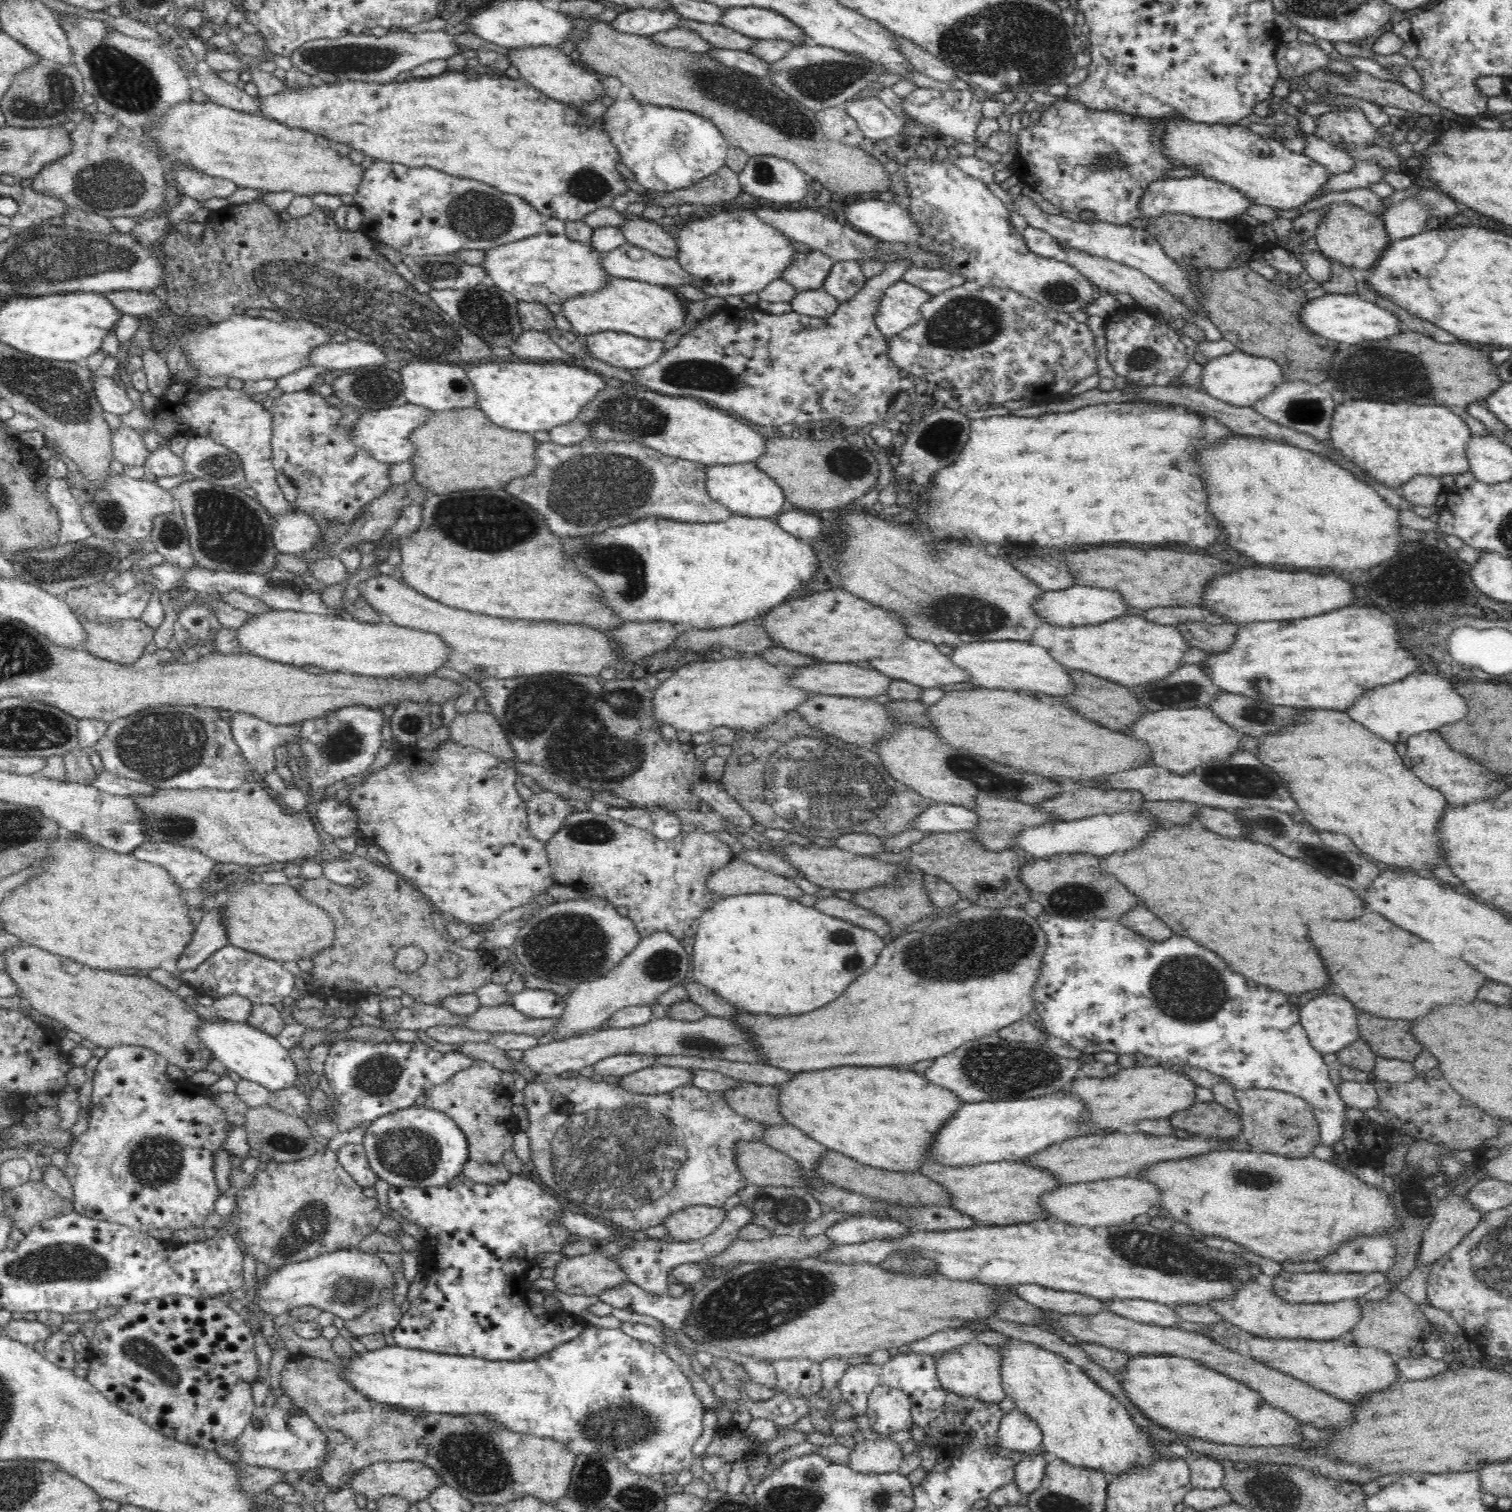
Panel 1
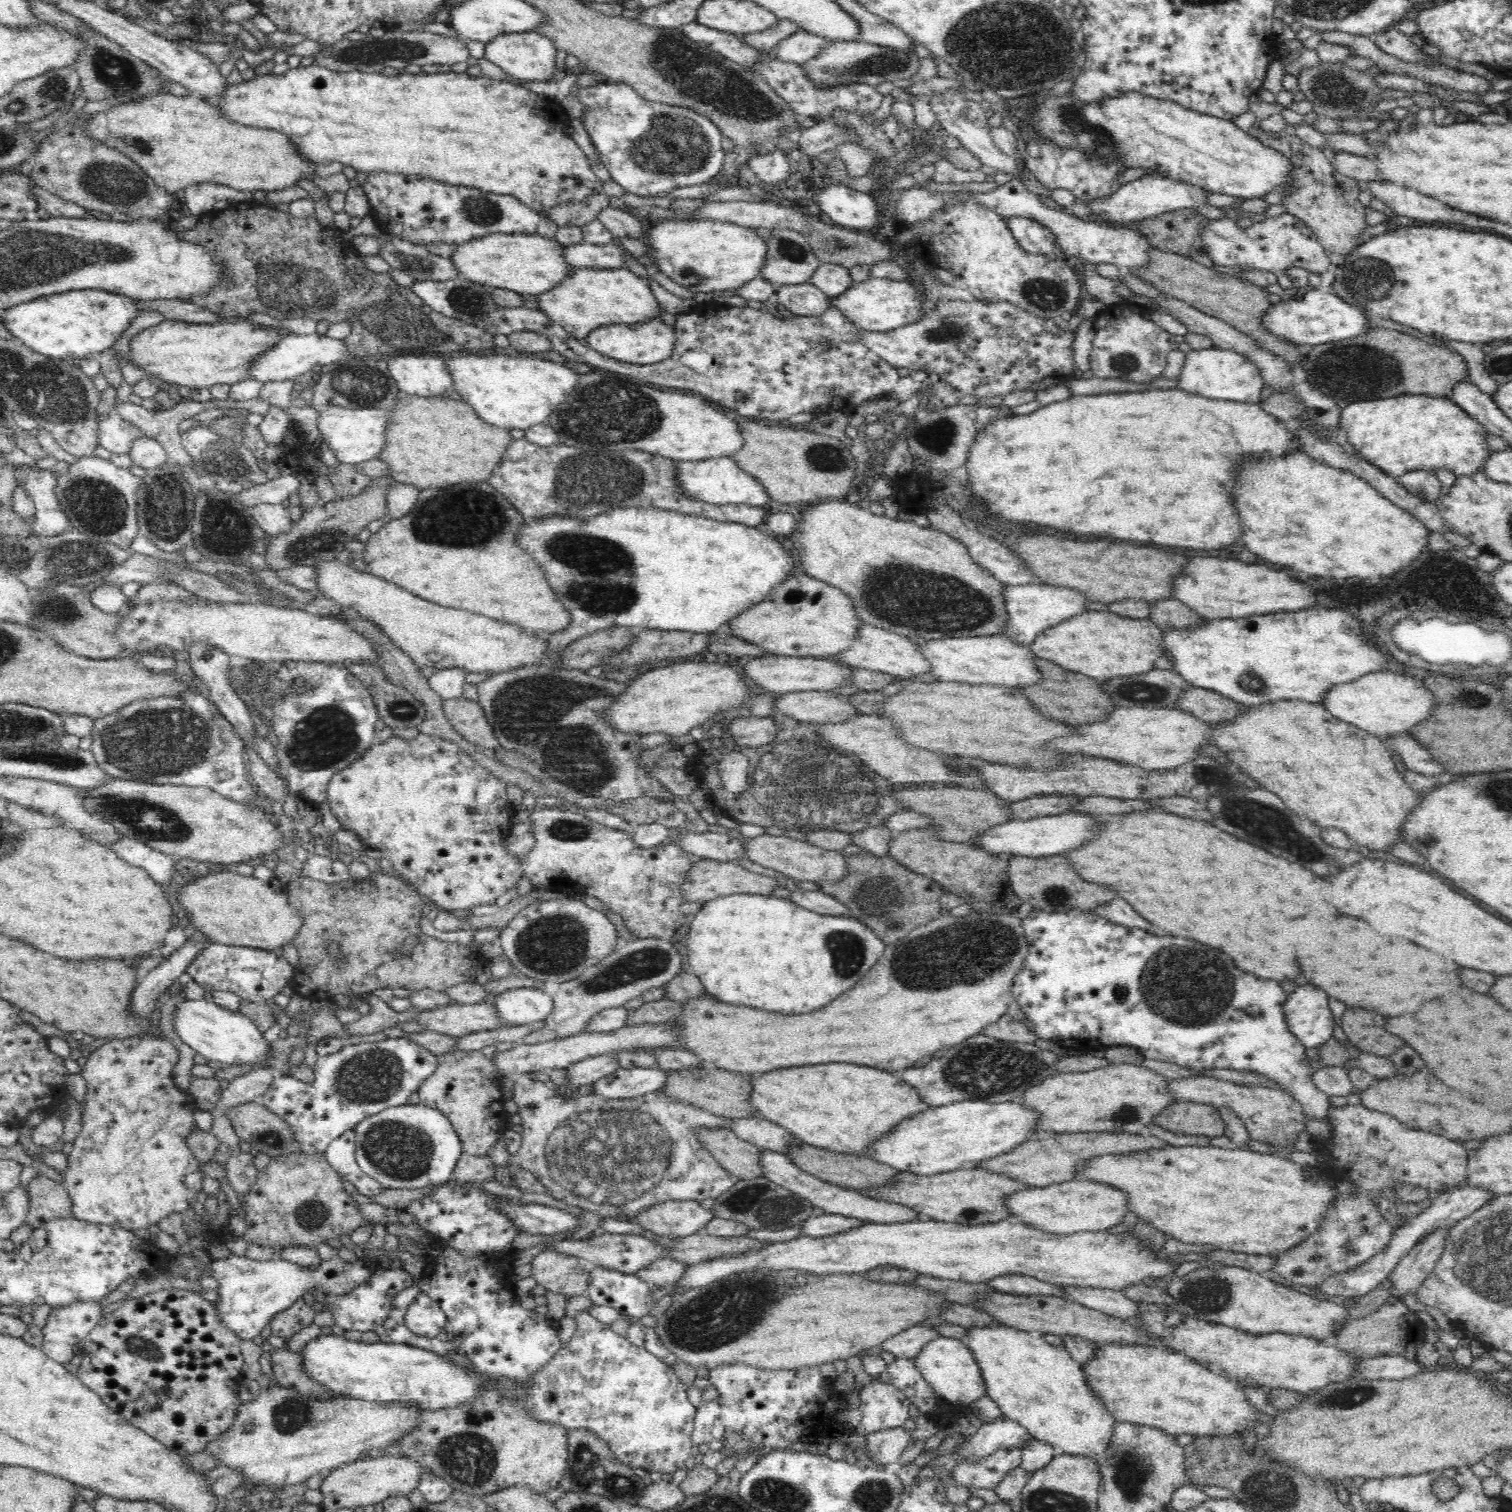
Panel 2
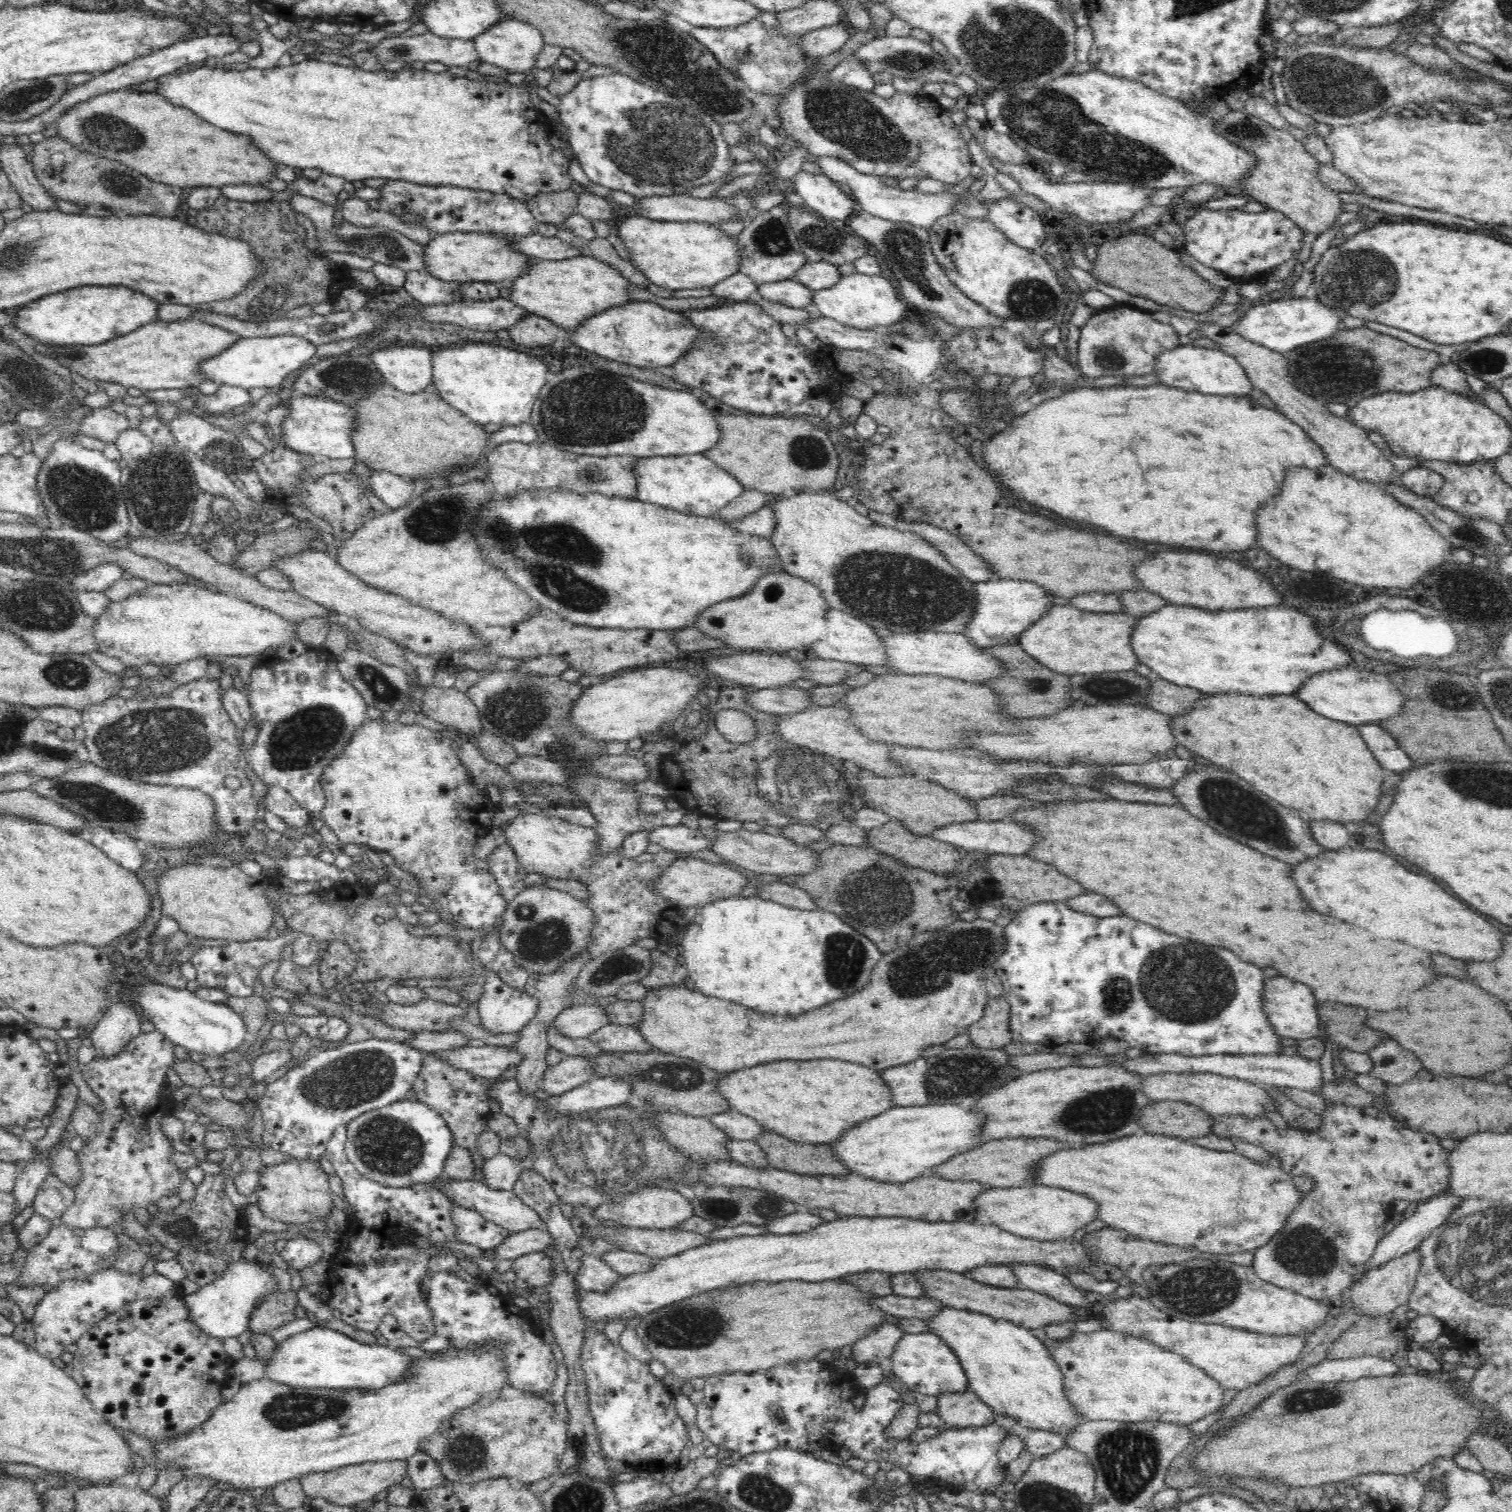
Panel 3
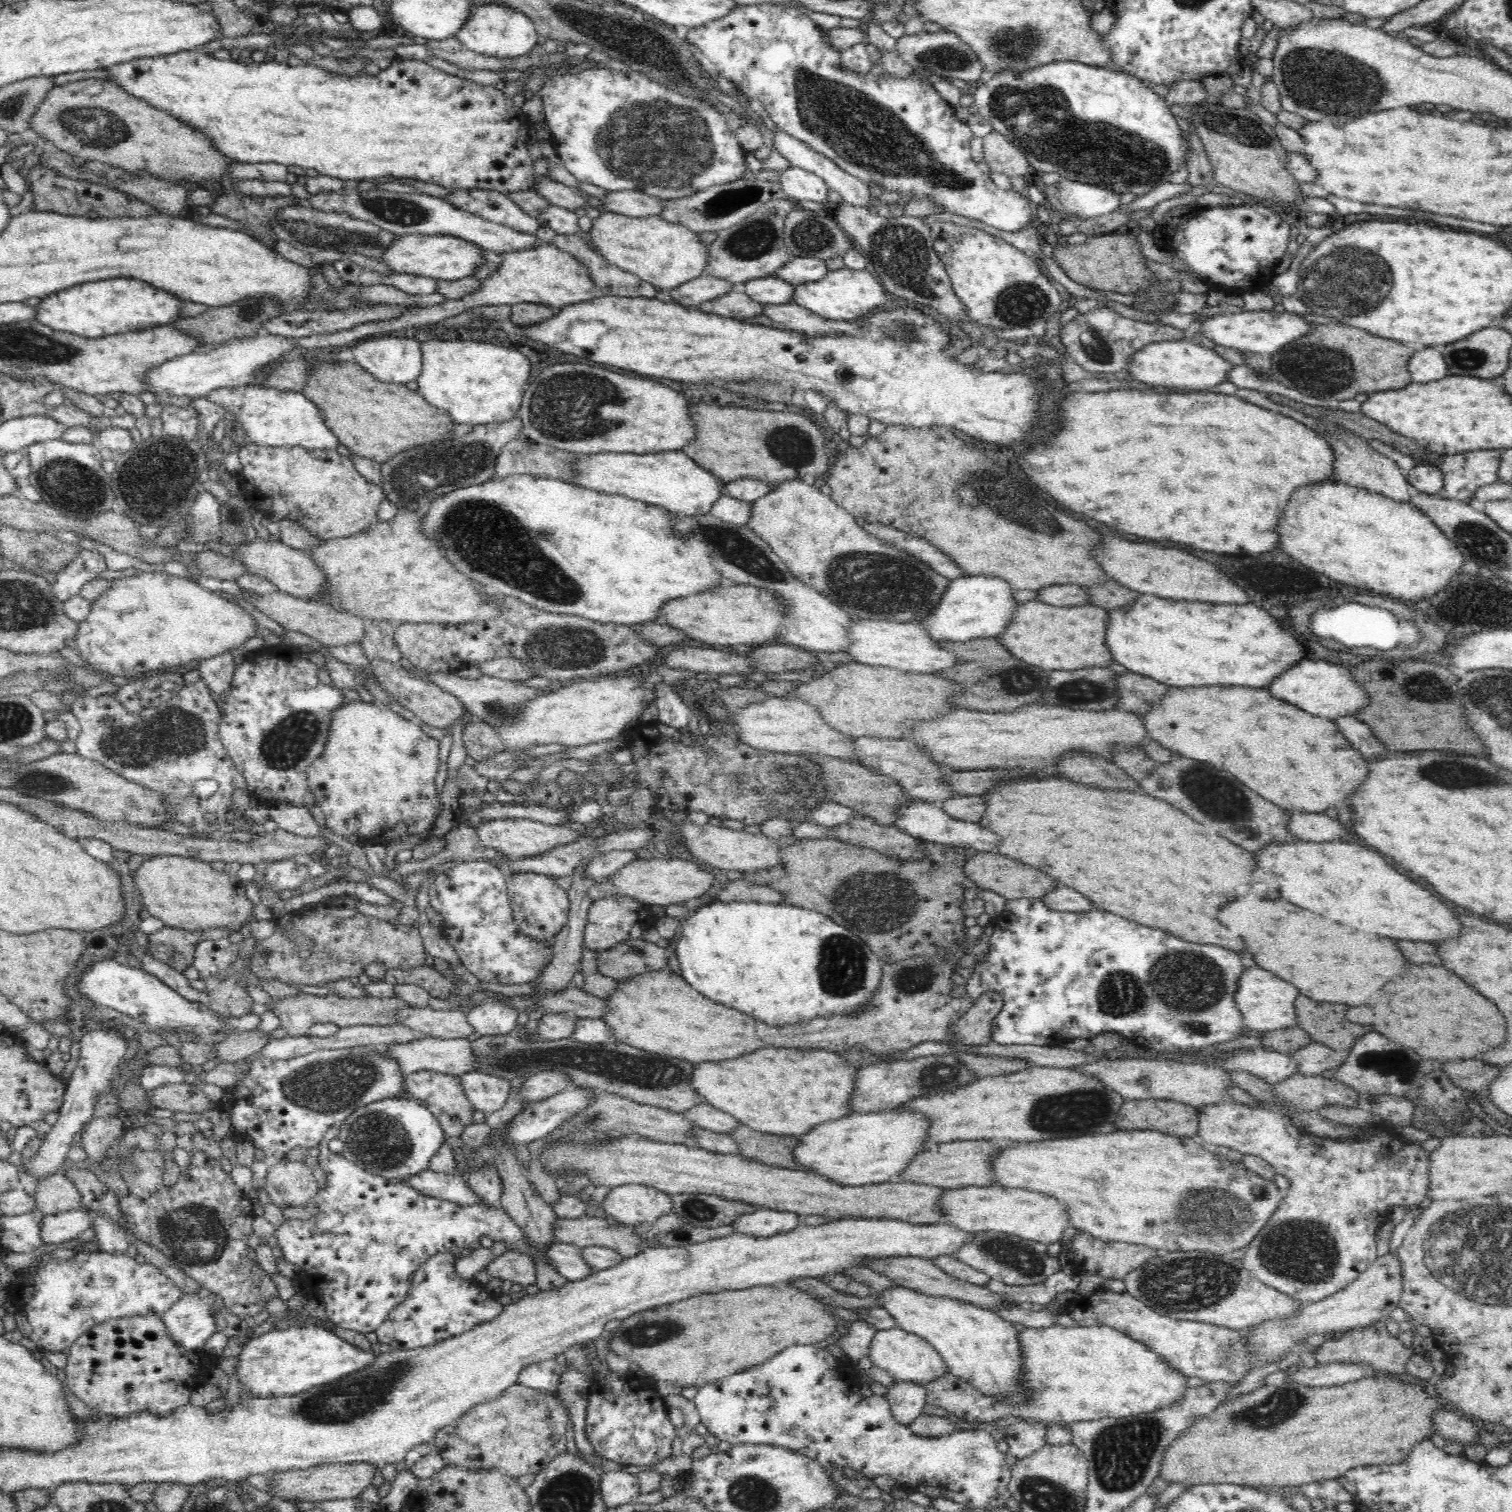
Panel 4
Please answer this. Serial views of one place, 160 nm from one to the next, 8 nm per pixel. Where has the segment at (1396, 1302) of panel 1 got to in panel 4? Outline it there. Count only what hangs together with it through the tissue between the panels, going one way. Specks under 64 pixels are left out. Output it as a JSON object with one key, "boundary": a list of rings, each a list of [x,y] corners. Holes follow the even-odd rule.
{"boundary":[[[1380,1320],[1367,1327],[1356,1327],[1331,1337],[1322,1346],[1316,1348],[1314,1354],[1318,1364],[1334,1364],[1342,1362],[1360,1362],[1378,1368],[1384,1374],[1406,1376],[1408,1359],[1413,1356],[1413,1350],[1406,1348],[1398,1337],[1388,1331],[1388,1327]]]}

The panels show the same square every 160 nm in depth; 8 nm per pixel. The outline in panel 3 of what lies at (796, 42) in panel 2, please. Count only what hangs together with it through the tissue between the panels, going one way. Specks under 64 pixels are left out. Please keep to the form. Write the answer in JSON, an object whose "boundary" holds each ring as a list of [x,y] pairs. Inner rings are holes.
{"boundary":[[[844,21],[836,25],[826,25],[808,32],[800,40],[800,51],[803,58],[824,58],[840,51],[849,40],[852,32]]]}

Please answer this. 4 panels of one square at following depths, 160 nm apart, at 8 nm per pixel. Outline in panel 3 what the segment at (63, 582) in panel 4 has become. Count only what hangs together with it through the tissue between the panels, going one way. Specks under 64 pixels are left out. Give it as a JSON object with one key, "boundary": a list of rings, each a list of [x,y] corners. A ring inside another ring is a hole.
{"boundary":[[[100,564],[94,570],[76,576],[69,585],[72,590],[82,591],[104,591],[110,586],[118,583],[118,580],[124,576],[124,570],[115,564]]]}

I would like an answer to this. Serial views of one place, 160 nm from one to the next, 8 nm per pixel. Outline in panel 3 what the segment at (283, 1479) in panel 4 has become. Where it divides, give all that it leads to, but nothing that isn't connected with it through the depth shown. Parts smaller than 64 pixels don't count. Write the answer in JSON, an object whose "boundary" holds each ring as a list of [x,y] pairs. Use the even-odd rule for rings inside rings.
{"boundary":[[[381,1460],[349,1464],[328,1472],[316,1472],[301,1478],[304,1492],[311,1497],[325,1498],[338,1506],[355,1507],[367,1505],[376,1494],[392,1487],[402,1487],[402,1482],[409,1474],[407,1460]]]}

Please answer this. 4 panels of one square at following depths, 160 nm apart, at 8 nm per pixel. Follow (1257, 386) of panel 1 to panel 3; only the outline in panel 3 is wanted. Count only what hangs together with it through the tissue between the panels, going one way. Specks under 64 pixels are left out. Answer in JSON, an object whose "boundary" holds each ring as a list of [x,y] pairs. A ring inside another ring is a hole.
{"boundary":[[[1191,343],[1162,352],[1155,373],[1160,384],[1204,395],[1246,397],[1253,389],[1246,369],[1233,356],[1220,349],[1196,348]]]}

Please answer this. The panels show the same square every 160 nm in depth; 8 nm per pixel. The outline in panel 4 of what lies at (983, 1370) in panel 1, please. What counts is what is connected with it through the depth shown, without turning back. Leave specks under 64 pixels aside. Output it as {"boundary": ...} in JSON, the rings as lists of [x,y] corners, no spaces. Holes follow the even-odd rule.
{"boundary":[[[900,1327],[879,1330],[876,1334],[868,1358],[874,1367],[886,1370],[897,1382],[914,1383],[918,1387],[926,1388],[928,1384],[951,1374],[949,1365],[942,1359],[938,1350],[930,1344],[930,1341],[916,1336],[914,1333],[906,1332]]]}

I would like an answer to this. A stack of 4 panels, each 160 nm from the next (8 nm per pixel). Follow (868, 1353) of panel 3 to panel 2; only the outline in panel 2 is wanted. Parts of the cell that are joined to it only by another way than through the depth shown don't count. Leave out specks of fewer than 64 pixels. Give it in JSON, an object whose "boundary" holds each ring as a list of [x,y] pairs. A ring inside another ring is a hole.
{"boundary":[[[914,1326],[904,1330],[899,1336],[886,1340],[880,1348],[883,1355],[888,1358],[910,1358],[918,1357],[925,1347],[937,1339],[942,1339],[943,1335],[936,1326]]]}

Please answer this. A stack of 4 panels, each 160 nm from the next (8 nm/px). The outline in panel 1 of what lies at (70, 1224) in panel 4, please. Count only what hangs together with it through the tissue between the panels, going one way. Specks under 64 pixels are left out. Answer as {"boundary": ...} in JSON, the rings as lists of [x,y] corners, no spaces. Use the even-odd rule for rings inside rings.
{"boundary":[[[116,1046],[109,1048],[106,1054],[99,1058],[99,1062],[93,1074],[93,1092],[91,1094],[91,1103],[89,1104],[88,1128],[82,1134],[76,1136],[77,1142],[72,1146],[70,1154],[67,1156],[65,1167],[66,1178],[72,1183],[74,1189],[73,1210],[82,1213],[84,1216],[96,1220],[107,1220],[108,1222],[122,1223],[133,1229],[142,1232],[150,1232],[150,1230],[162,1230],[162,1228],[170,1228],[170,1230],[186,1230],[186,1228],[202,1228],[208,1222],[208,1216],[214,1214],[216,1210],[216,1202],[220,1198],[220,1189],[216,1182],[216,1173],[214,1172],[214,1164],[216,1164],[216,1152],[220,1152],[226,1148],[228,1136],[232,1132],[232,1128],[237,1124],[228,1119],[226,1108],[218,1105],[210,1095],[198,1095],[194,1091],[194,1087],[186,1092],[186,1084],[178,1084],[178,1080],[170,1080],[167,1075],[167,1060],[155,1054],[149,1048],[140,1046]]]}

